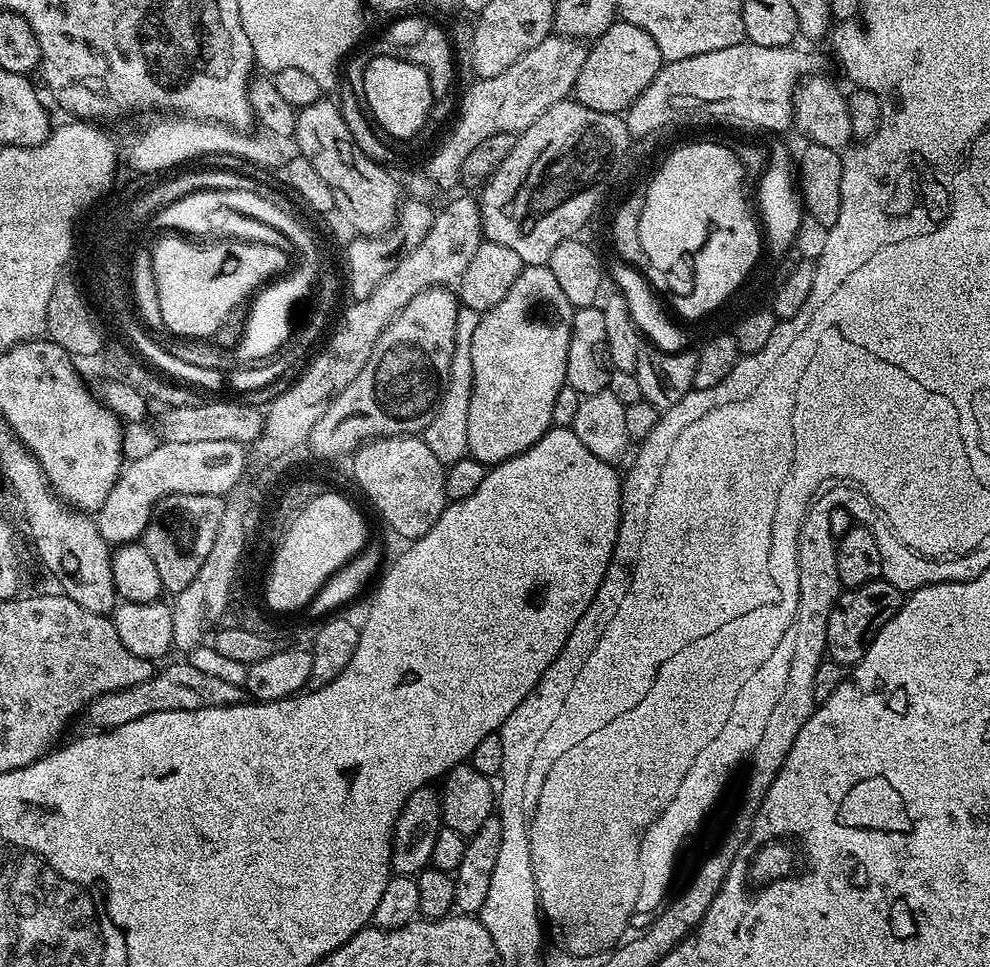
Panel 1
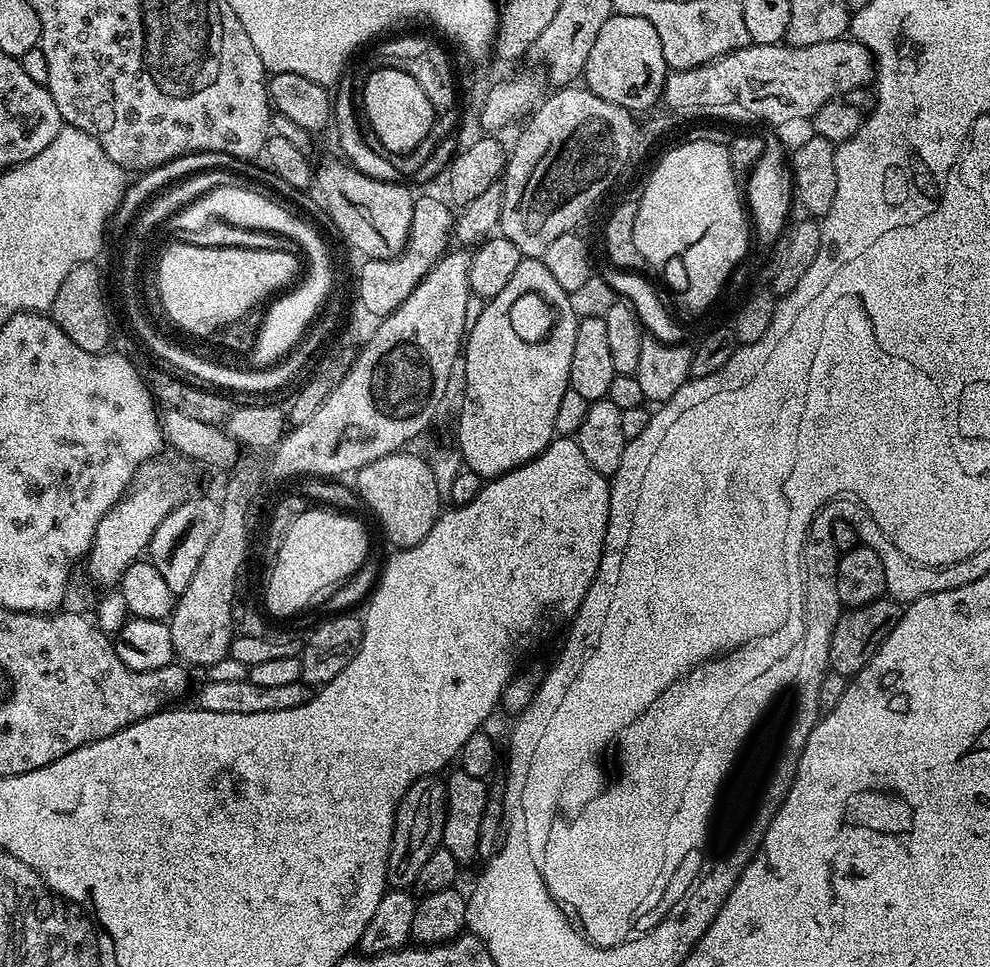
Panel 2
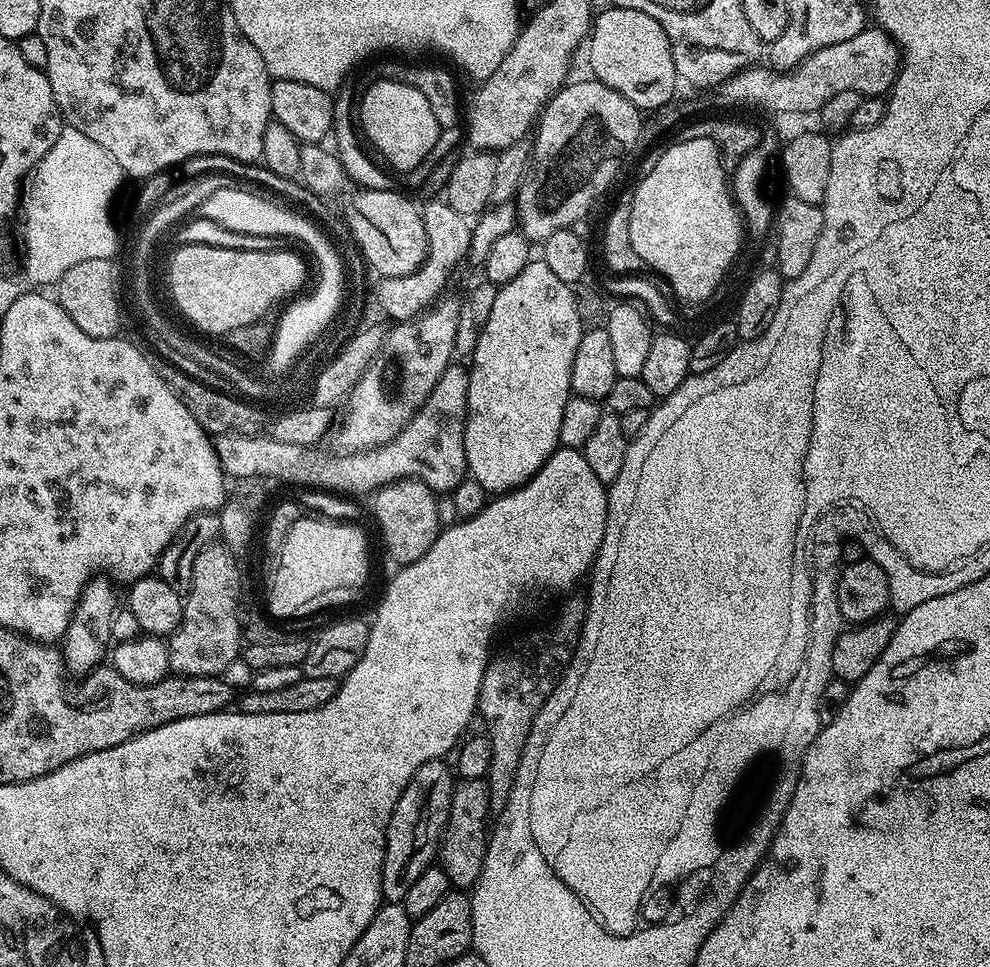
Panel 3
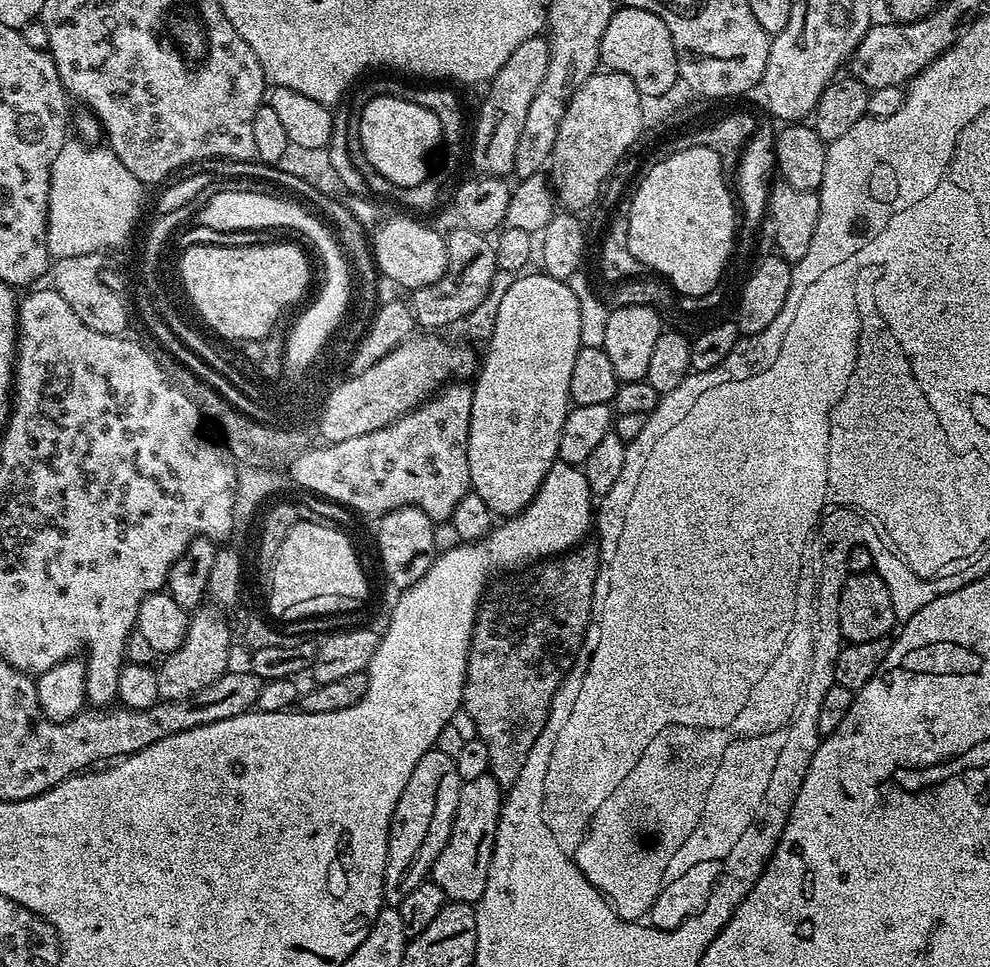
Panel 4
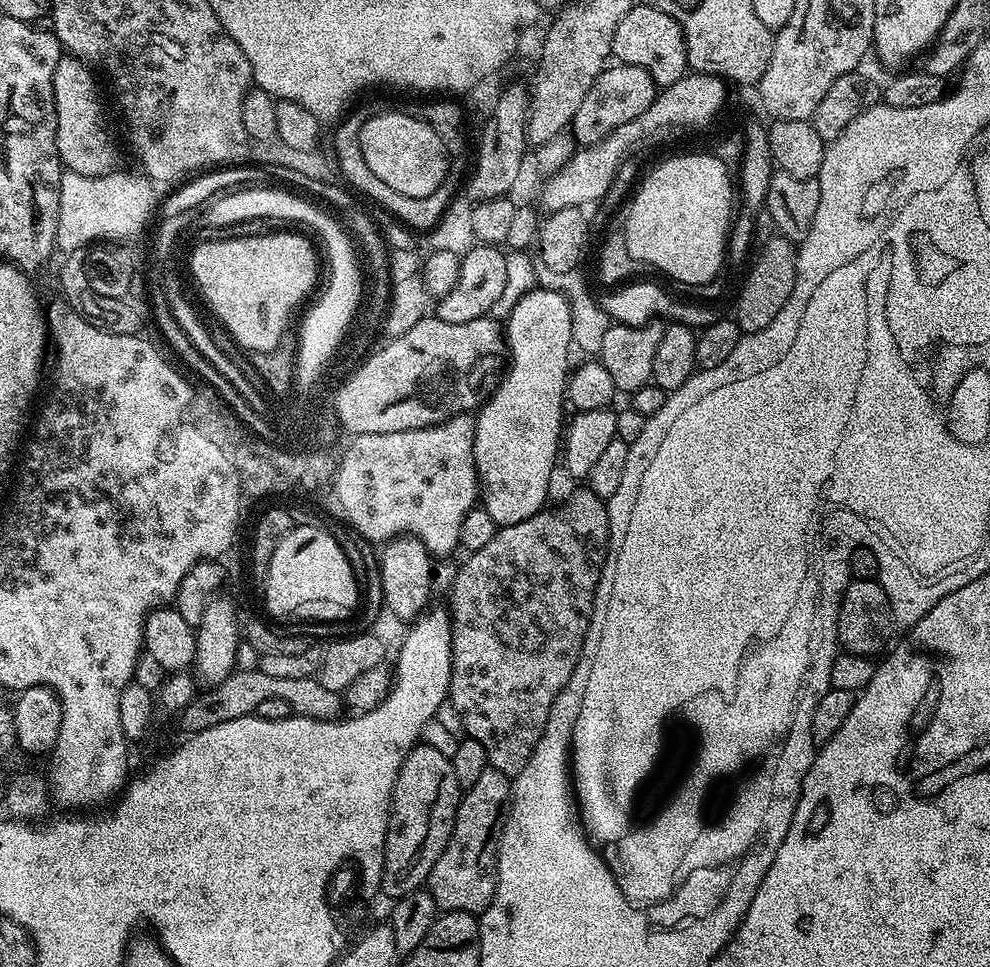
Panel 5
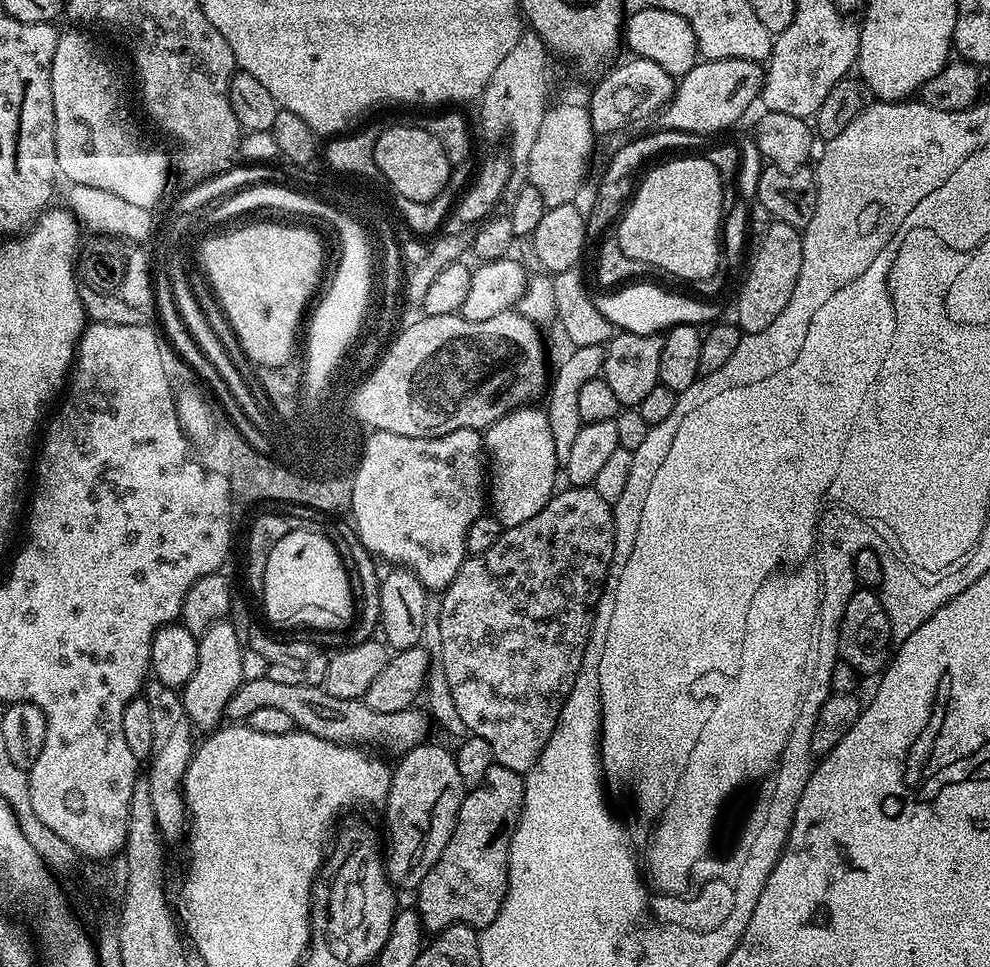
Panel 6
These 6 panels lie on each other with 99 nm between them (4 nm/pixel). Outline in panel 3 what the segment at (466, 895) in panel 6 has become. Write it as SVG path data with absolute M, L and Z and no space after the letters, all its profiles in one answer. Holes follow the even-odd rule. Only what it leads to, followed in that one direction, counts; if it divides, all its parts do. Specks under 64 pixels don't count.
M461 779L452 790L448 827L438 849L439 867L443 868L449 885L453 889L471 890L475 888L478 878L482 874L482 862L486 858L489 828L490 809L487 783L484 780Z

